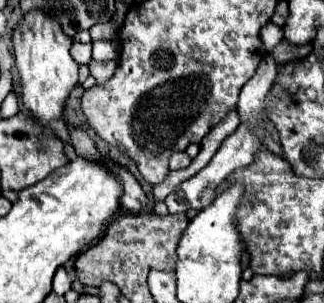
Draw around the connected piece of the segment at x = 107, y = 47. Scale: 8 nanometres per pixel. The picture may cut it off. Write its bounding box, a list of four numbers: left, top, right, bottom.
[92,40,118,62]

